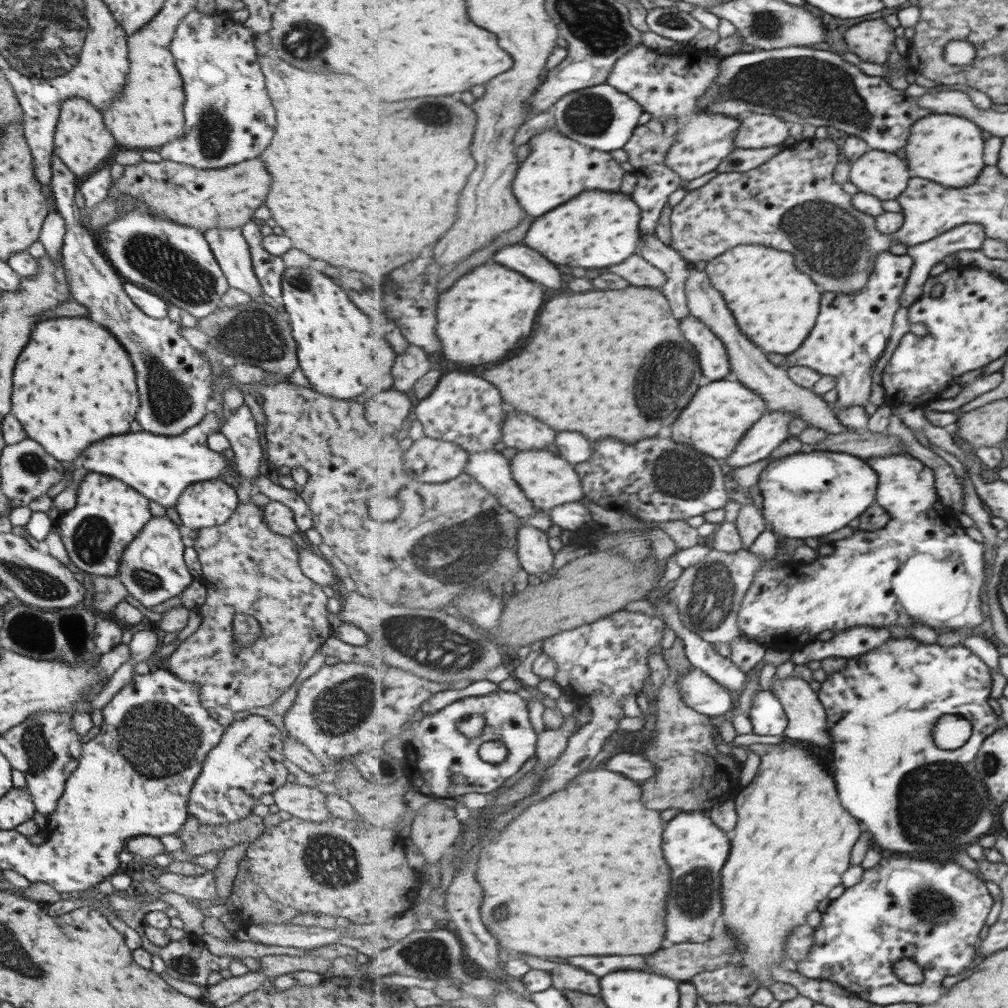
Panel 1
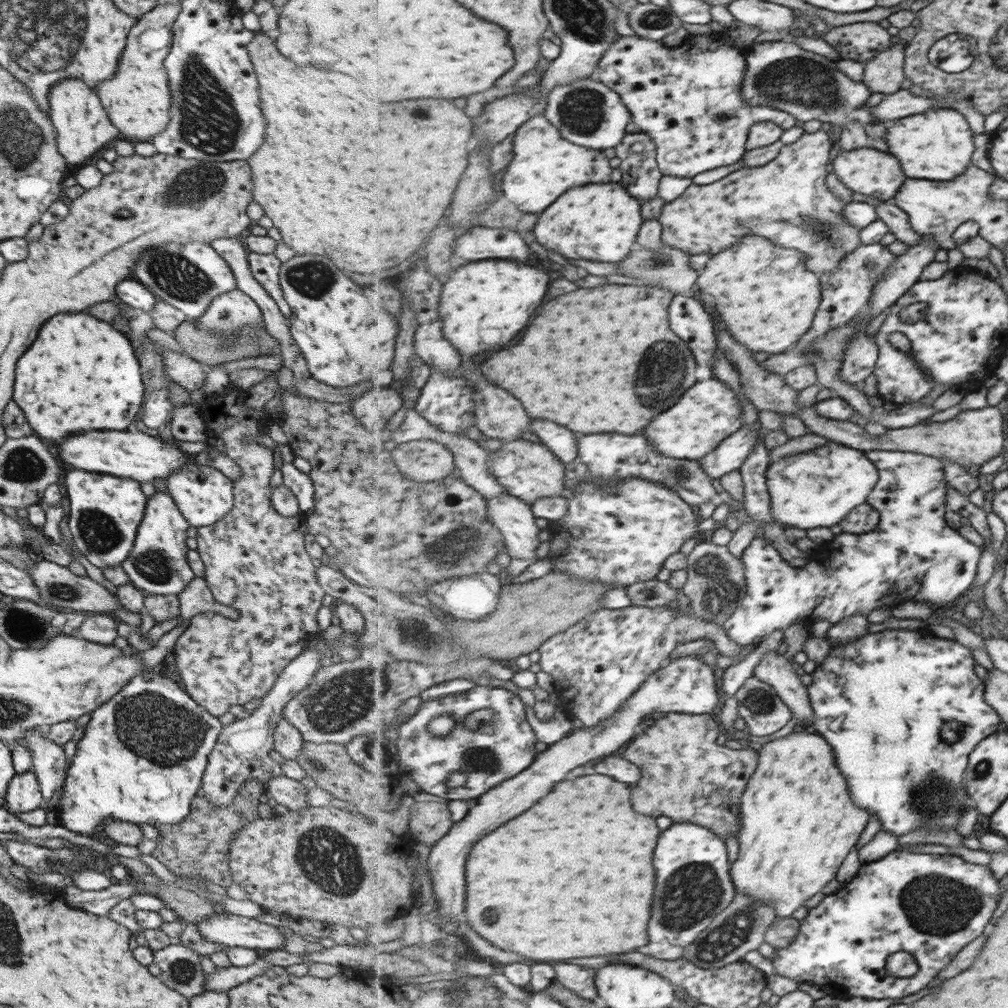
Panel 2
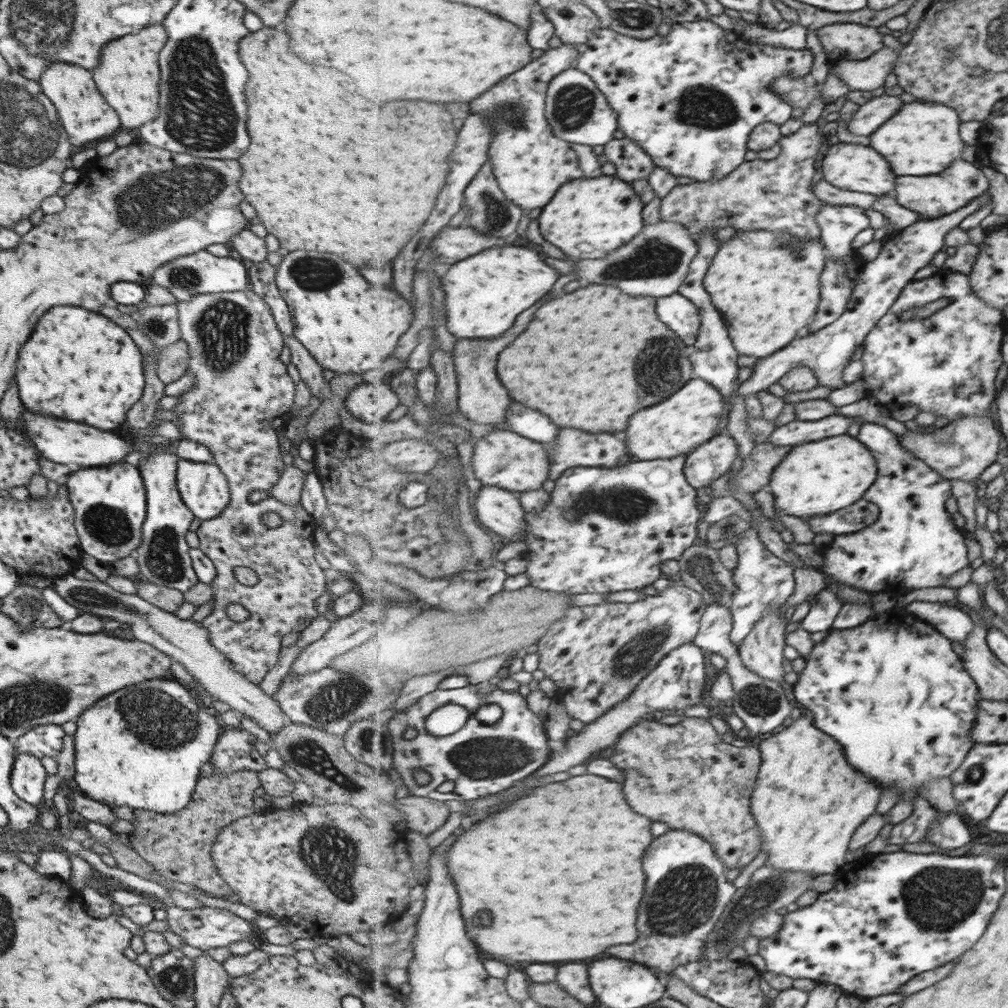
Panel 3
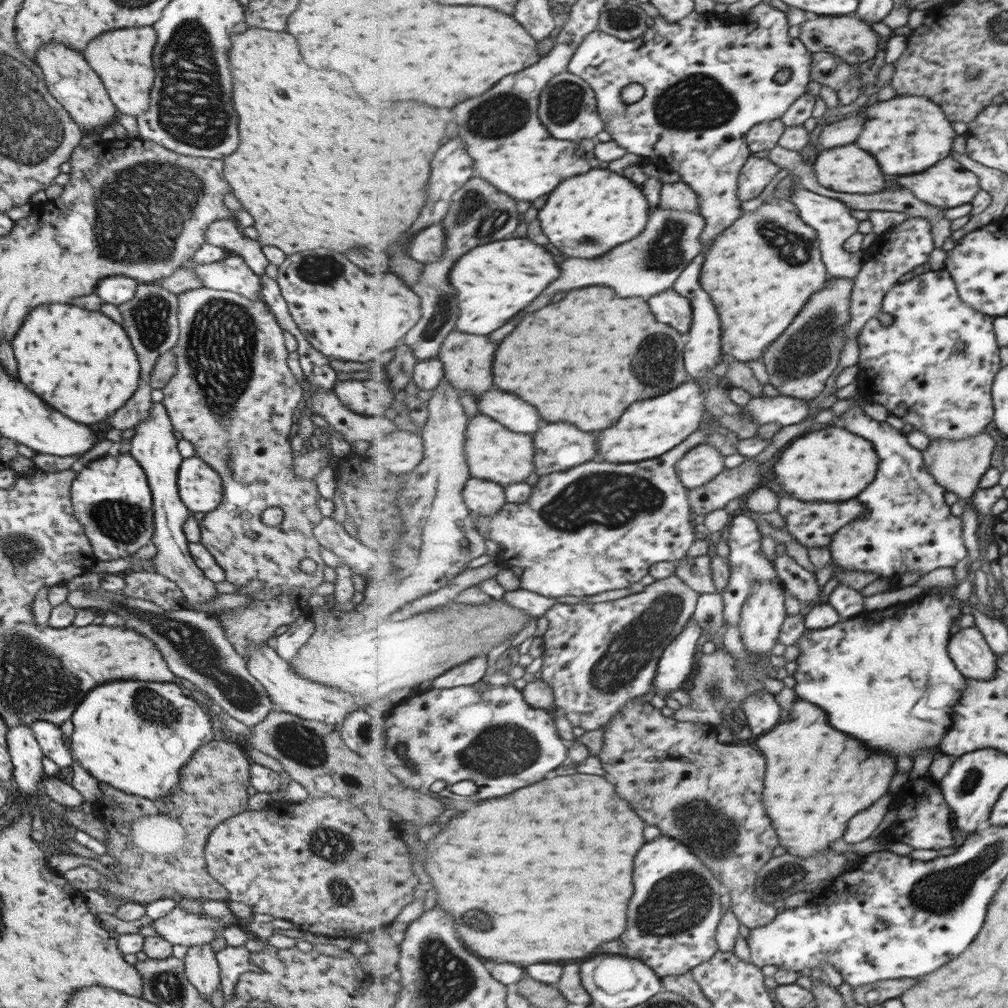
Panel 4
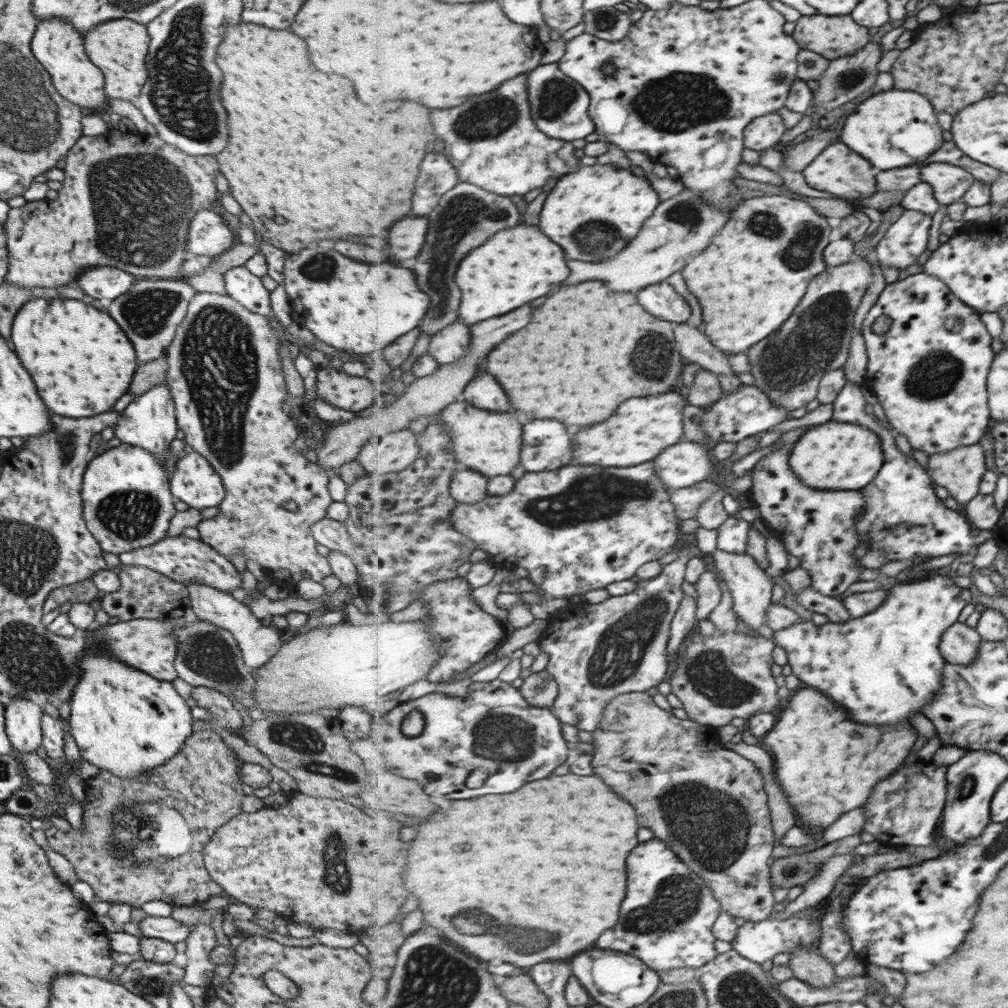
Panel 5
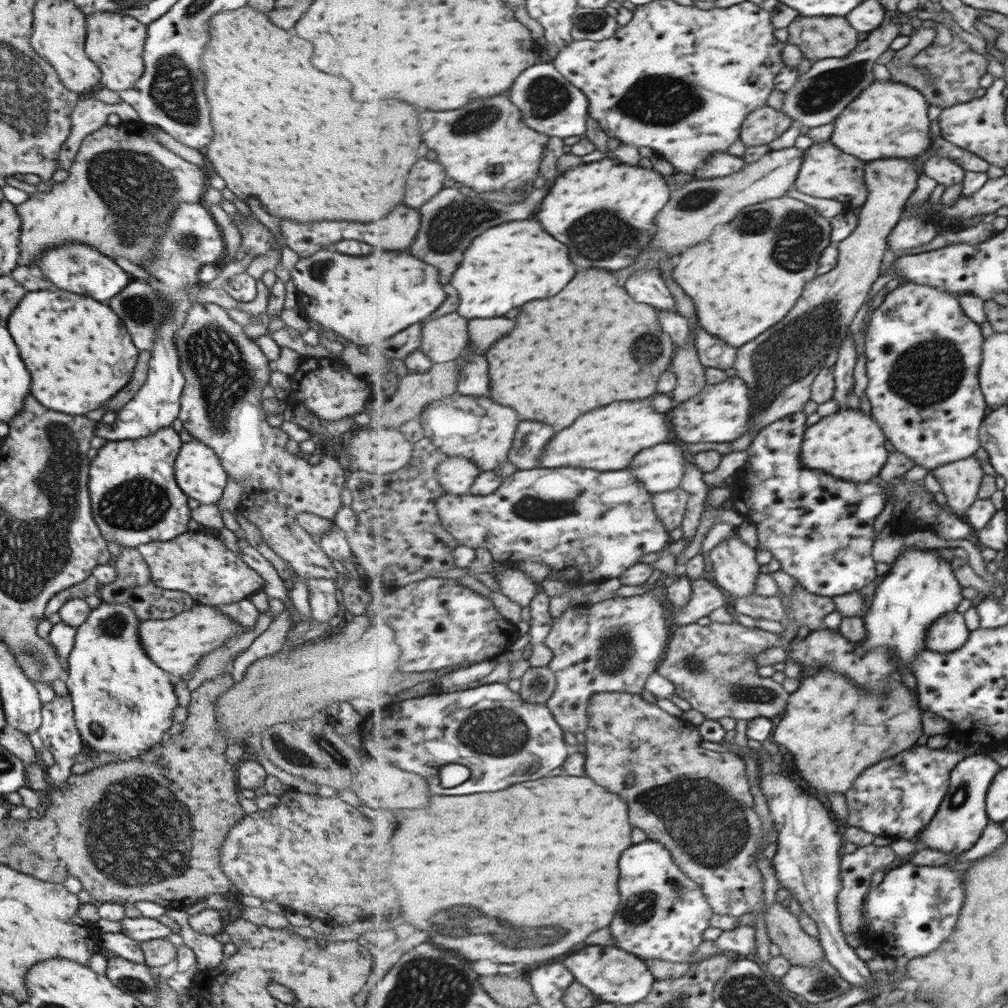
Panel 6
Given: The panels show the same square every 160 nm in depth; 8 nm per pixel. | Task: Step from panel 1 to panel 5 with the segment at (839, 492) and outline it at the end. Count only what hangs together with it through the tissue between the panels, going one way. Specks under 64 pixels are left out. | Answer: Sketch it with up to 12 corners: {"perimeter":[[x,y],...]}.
{"perimeter":[[831,418],[794,443],[810,487],[862,490],[884,466],[879,433]]}

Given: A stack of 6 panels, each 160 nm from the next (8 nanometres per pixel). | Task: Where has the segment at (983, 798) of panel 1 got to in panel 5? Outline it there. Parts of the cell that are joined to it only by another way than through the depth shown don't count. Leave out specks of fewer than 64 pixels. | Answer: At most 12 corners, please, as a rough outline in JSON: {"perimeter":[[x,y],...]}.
{"perimeter":[[897,583],[867,616],[773,634],[792,674],[865,724],[941,690],[971,590]]}

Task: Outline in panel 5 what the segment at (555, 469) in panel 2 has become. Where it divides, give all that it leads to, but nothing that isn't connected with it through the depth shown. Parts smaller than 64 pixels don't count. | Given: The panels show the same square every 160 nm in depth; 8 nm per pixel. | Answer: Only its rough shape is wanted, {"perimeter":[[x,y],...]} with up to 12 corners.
{"perimeter":[[460,399],[440,411],[462,467],[491,478],[521,466],[517,414]]}

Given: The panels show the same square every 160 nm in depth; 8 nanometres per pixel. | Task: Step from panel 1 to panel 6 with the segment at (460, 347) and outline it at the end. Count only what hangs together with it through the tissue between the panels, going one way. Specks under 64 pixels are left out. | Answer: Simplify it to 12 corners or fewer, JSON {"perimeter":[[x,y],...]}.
{"perimeter":[[535,220],[473,240],[453,276],[465,318],[505,316],[575,278]]}

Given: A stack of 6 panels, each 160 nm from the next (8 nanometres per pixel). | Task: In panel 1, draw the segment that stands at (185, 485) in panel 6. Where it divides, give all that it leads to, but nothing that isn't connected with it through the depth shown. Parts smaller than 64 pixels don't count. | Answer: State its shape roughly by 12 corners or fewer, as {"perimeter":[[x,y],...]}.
{"perimeter":[[221,479],[188,484],[174,508],[183,530],[223,524],[235,490]]}

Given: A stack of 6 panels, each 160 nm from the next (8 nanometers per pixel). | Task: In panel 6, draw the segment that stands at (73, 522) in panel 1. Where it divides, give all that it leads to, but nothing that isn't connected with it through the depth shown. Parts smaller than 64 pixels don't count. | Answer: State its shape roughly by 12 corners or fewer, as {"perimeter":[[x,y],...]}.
{"perimeter":[[178,432],[107,441],[88,466],[93,520],[121,547],[191,523]]}

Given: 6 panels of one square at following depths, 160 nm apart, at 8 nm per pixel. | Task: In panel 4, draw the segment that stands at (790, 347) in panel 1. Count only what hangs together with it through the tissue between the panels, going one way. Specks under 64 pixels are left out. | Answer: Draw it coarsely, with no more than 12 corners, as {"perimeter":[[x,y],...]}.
{"perimeter":[[786,197],[715,240],[724,354],[761,359],[831,277]]}

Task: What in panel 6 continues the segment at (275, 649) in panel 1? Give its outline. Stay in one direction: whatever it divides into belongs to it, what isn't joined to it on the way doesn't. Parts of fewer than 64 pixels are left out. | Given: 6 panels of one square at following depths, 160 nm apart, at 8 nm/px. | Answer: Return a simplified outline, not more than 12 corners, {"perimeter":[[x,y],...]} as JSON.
{"perimeter":[[193,304],[178,419],[298,578],[335,579],[294,519],[332,519],[346,468],[285,450],[255,338]]}

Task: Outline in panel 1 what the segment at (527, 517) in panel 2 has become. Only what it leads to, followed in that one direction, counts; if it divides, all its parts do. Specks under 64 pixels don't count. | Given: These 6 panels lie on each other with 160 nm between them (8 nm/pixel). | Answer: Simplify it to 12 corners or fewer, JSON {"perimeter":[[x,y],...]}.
{"perimeter":[[518,530],[522,568],[545,579],[554,570],[555,552],[545,531]]}

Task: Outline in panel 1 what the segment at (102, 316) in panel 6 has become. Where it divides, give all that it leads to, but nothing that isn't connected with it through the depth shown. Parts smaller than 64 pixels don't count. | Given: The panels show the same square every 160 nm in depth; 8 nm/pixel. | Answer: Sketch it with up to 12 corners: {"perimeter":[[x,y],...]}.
{"perimeter":[[87,317],[36,323],[10,413],[67,465],[137,410],[121,344]]}

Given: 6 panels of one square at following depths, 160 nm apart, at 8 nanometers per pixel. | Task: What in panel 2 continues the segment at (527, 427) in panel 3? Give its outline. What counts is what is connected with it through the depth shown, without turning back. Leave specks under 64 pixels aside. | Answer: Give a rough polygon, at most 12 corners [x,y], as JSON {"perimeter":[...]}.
{"perimeter":[[551,420],[532,432],[565,463],[579,456],[578,438]]}

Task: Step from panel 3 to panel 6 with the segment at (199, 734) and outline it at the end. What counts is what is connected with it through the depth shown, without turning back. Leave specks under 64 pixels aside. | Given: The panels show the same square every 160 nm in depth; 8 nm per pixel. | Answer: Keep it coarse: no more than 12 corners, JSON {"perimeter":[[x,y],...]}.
{"perimeter":[[101,601],[67,657],[85,746],[132,759],[178,706],[127,603]]}

